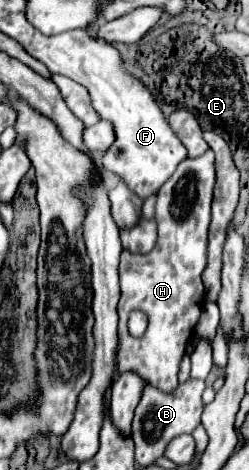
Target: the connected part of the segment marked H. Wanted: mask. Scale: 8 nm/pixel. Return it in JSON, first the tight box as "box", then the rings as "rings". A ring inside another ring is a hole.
{"box":[119,149,215,393],"rings":[[[209,149],[197,159],[185,159],[169,181],[157,191],[155,221],[159,225],[159,239],[151,253],[129,255],[121,253],[119,279],[119,371],[137,371],[145,381],[163,393],[177,389],[177,373],[185,355],[185,345],[195,333],[201,315],[205,289],[201,273],[207,261],[207,229],[211,217],[215,167],[213,151]],[[143,311],[149,319],[143,337],[131,337],[127,329],[129,313]]]}

